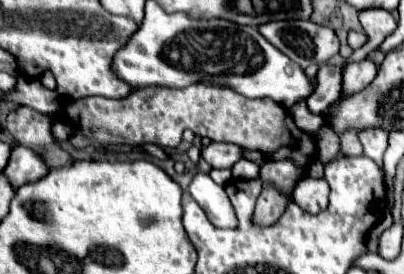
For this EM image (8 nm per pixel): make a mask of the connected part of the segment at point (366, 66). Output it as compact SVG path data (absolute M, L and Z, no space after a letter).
M370 59L348 63L348 67L344 69L344 93L354 95L362 91L366 85L374 81L376 73L378 73L378 65Z

